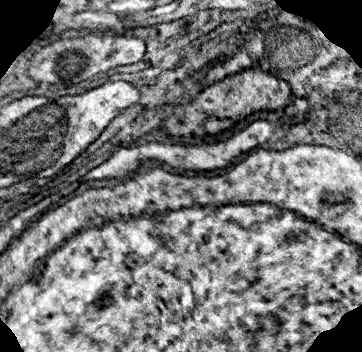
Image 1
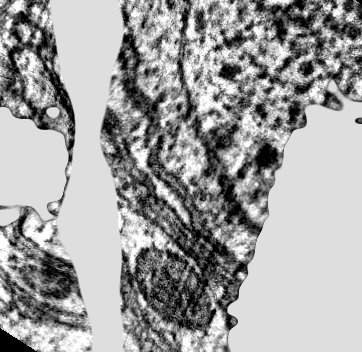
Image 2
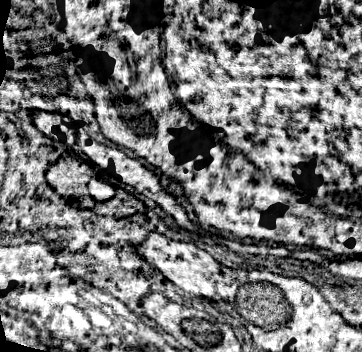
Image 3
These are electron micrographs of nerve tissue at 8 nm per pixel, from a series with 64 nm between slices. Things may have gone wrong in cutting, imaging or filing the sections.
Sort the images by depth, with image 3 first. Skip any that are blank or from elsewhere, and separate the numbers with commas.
3, 2, 1

